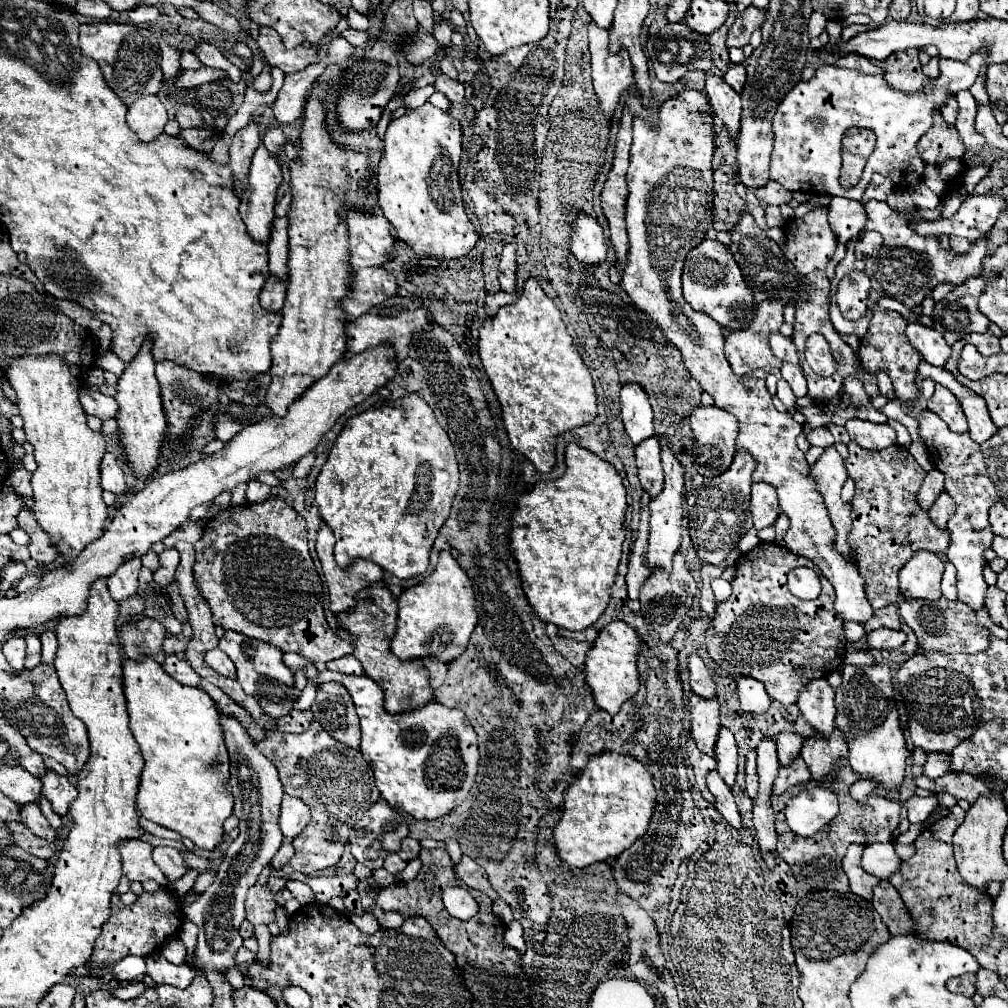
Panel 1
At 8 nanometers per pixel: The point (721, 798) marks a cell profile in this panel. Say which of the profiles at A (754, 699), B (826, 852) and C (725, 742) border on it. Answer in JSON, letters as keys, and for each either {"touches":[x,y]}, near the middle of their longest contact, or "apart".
{"A":"apart","B":"apart","C":{"touches":[722,779]}}

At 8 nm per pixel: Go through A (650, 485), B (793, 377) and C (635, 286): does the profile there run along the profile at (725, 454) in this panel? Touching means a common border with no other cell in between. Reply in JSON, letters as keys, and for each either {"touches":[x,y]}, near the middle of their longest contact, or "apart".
{"A":"apart","B":"apart","C":{"touches":[735,419]}}

